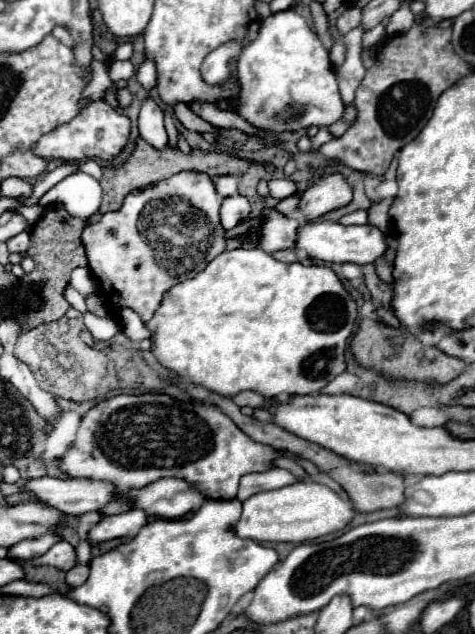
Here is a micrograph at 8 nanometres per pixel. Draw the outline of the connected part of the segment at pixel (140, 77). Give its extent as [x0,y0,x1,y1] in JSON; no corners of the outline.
[135,60,157,92]

